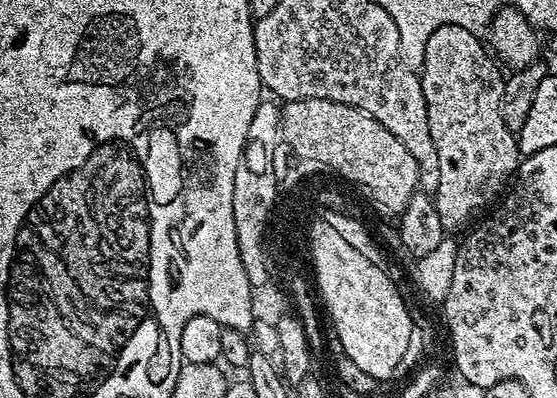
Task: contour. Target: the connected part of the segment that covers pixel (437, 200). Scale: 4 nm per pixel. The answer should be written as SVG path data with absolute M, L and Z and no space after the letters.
M440 25L440 29L428 37L420 72L428 109L428 129L432 129L436 158L440 161L440 181L432 194L436 213L440 213L440 225L446 233L461 232L475 218L473 215L477 211L485 212L503 194L520 162L515 132L510 131L508 125L504 125L504 117L500 117L500 101L506 84L503 68L496 62L487 44L478 39L481 38L475 32L460 25Z

